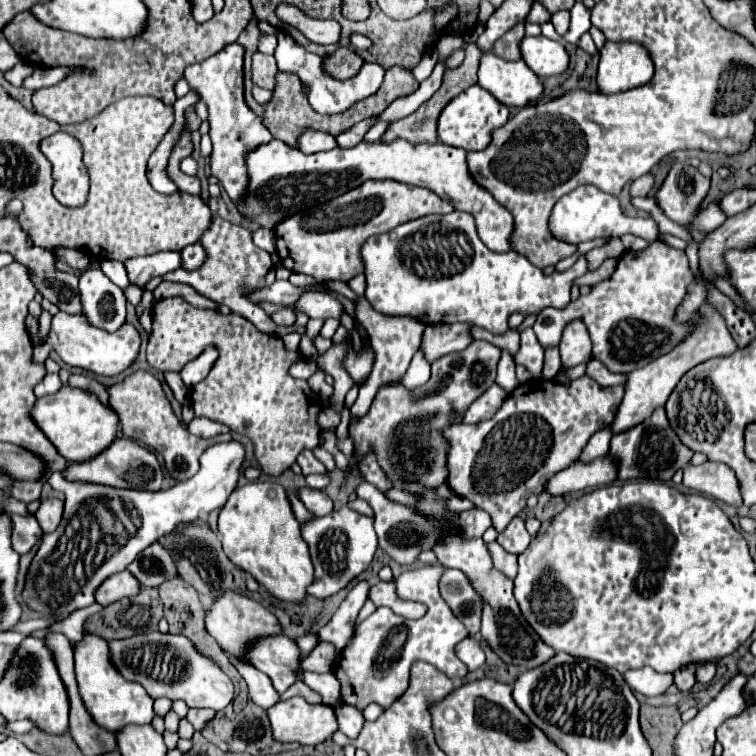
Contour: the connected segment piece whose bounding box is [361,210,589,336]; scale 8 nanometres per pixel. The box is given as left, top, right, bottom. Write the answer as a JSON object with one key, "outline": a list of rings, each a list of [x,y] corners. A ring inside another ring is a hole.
{"outline":[[[453,210],[451,214],[431,214],[421,216],[417,220],[409,220],[399,224],[391,232],[371,236],[361,246],[361,260],[363,260],[363,274],[367,280],[365,298],[373,306],[373,310],[385,316],[409,316],[423,324],[437,324],[437,322],[471,322],[489,330],[495,336],[501,336],[509,330],[507,318],[513,312],[523,312],[525,316],[541,312],[545,306],[561,308],[569,304],[569,290],[577,276],[589,272],[589,262],[583,256],[565,272],[553,272],[545,276],[537,266],[533,266],[525,256],[515,250],[497,254],[491,252],[477,236],[475,220],[469,212]]]}

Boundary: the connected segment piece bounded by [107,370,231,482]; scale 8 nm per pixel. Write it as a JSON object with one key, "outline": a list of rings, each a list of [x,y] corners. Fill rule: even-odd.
{"outline":[[[137,370],[133,374],[129,374],[123,382],[117,382],[117,384],[109,386],[107,392],[109,392],[109,406],[119,416],[121,432],[127,438],[159,452],[165,460],[165,466],[167,466],[169,474],[179,482],[197,474],[199,458],[209,446],[231,440],[231,434],[221,434],[221,436],[215,436],[215,438],[209,438],[209,440],[195,438],[193,434],[189,434],[189,430],[185,430],[185,426],[173,414],[171,404],[165,396],[165,392],[163,392],[159,380],[145,370]]]}

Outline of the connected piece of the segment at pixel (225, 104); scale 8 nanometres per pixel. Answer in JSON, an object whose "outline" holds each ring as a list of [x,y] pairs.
{"outline":[[[233,42],[225,46],[215,56],[207,58],[205,62],[193,64],[185,70],[185,80],[189,82],[191,90],[197,92],[197,96],[207,104],[209,110],[209,136],[213,142],[211,152],[211,176],[219,178],[227,194],[233,202],[237,202],[247,184],[247,168],[245,168],[245,156],[257,148],[257,144],[269,142],[273,136],[263,126],[263,120],[247,106],[243,96],[243,54],[245,48],[239,42]]]}

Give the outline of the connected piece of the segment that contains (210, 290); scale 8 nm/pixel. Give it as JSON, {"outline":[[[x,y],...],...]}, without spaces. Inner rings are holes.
{"outline":[[[213,218],[209,228],[203,232],[201,236],[203,248],[207,250],[207,260],[201,268],[193,270],[193,272],[167,272],[163,276],[163,280],[171,280],[171,282],[181,282],[181,284],[189,284],[193,286],[199,294],[211,298],[213,302],[217,302],[219,306],[227,306],[233,314],[247,318],[249,322],[253,322],[253,326],[259,332],[265,334],[275,334],[275,336],[285,336],[289,332],[305,332],[305,328],[295,328],[295,326],[277,326],[259,306],[247,302],[245,292],[249,288],[263,288],[263,286],[271,286],[275,282],[275,268],[271,262],[269,252],[257,248],[251,242],[251,232],[243,226],[235,226],[223,218]]]}

